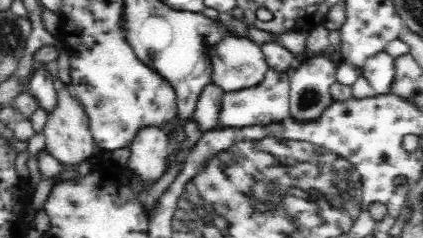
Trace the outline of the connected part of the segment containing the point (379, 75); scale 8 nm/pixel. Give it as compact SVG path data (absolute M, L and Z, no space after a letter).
M385 51L370 56L365 62L361 76L365 77L373 88L375 95L391 93L390 84L394 75L394 56Z

